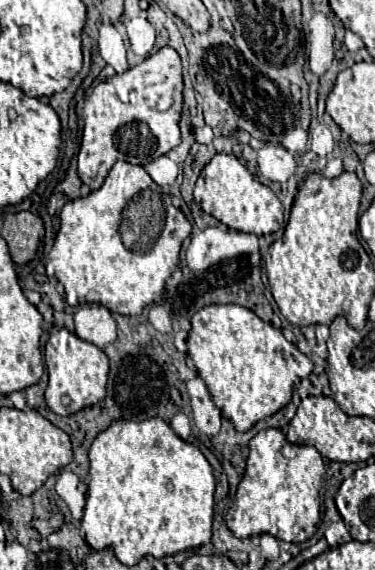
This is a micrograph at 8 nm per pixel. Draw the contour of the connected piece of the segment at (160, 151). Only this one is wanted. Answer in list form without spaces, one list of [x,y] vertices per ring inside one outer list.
[[[163,47],[143,63],[101,81],[85,103],[85,127],[79,149],[79,177],[99,189],[117,159],[145,165],[179,145],[179,113],[183,105],[183,65],[175,49]]]

